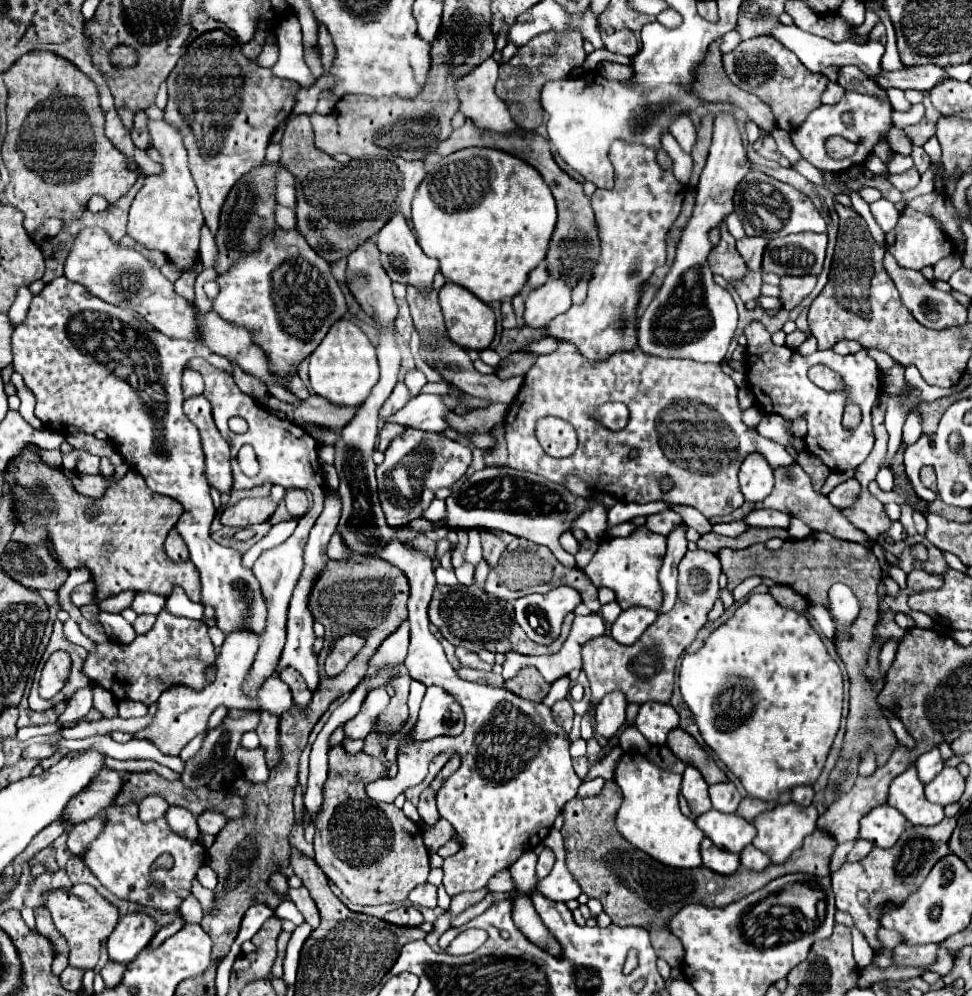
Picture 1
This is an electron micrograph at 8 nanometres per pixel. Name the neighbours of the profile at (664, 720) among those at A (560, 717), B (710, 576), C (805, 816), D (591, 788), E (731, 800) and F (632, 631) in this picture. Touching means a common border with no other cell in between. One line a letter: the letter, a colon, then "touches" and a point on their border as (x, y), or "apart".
A: apart
B: touches (655, 700)
C: apart
D: apart
E: apart
F: apart

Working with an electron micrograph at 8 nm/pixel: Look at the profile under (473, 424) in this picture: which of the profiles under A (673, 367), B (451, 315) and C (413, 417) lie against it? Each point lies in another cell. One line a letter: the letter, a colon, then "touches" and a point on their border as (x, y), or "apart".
A: touches (506, 413)
B: apart
C: touches (446, 420)

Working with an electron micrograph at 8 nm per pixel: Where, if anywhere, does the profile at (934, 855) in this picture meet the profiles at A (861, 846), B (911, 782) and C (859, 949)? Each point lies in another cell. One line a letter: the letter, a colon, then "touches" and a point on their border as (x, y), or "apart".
A: touches (860, 859)
B: touches (927, 825)
C: touches (864, 938)

